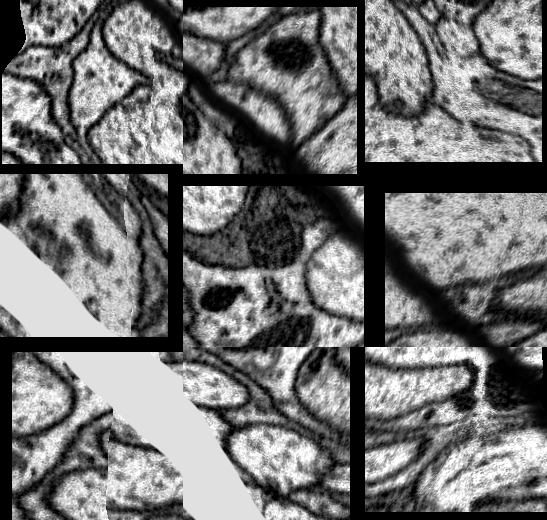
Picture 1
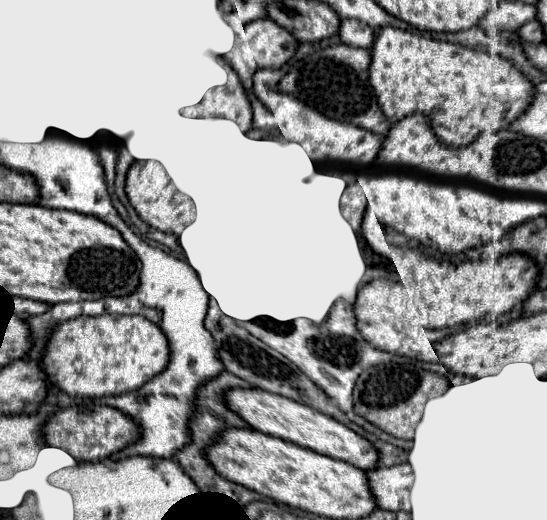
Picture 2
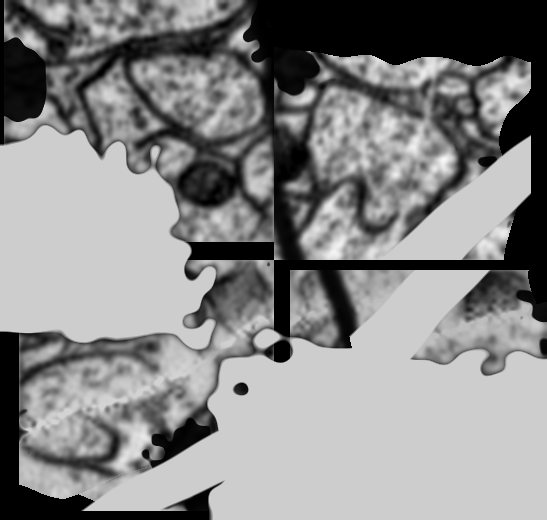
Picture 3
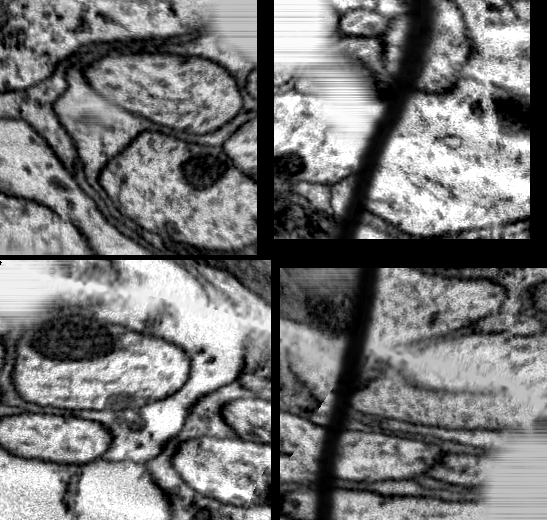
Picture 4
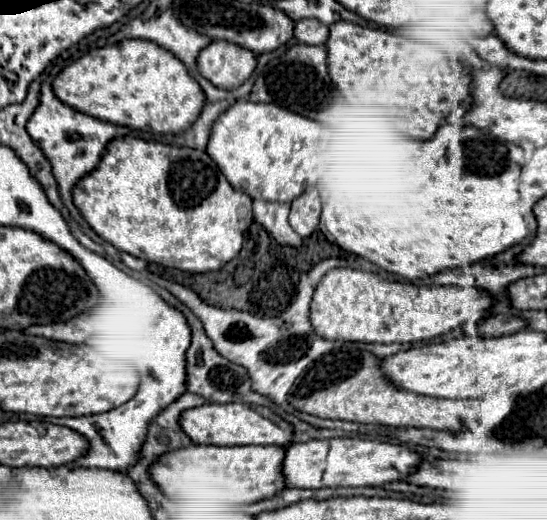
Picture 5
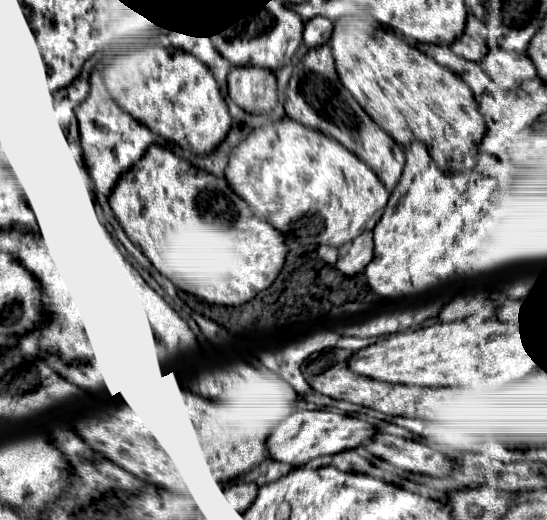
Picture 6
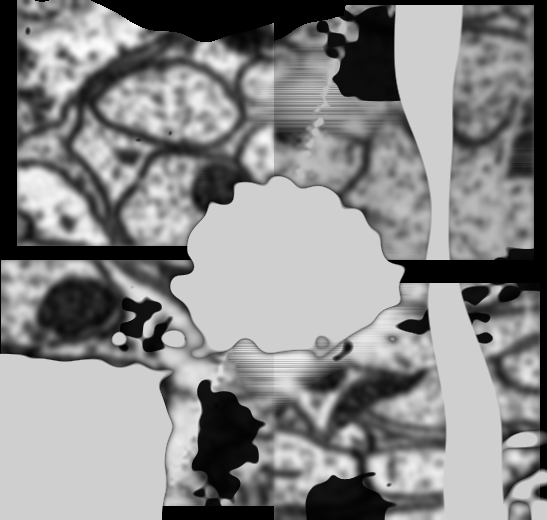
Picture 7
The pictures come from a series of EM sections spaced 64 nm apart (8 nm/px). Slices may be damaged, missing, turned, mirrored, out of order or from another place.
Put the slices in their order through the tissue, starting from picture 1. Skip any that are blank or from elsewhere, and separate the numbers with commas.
1, 6, 4, 5, 7, 2, 3

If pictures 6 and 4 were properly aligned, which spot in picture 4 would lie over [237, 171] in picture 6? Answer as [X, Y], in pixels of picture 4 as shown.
[227, 141]

